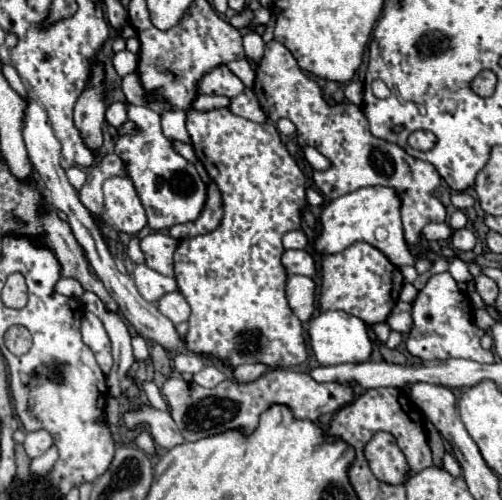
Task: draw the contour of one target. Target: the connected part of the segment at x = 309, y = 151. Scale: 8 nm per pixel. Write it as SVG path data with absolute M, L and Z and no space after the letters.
M306 148L306 160L312 164L314 170L328 170L330 168L330 160L324 158L322 154L318 154L314 148Z

